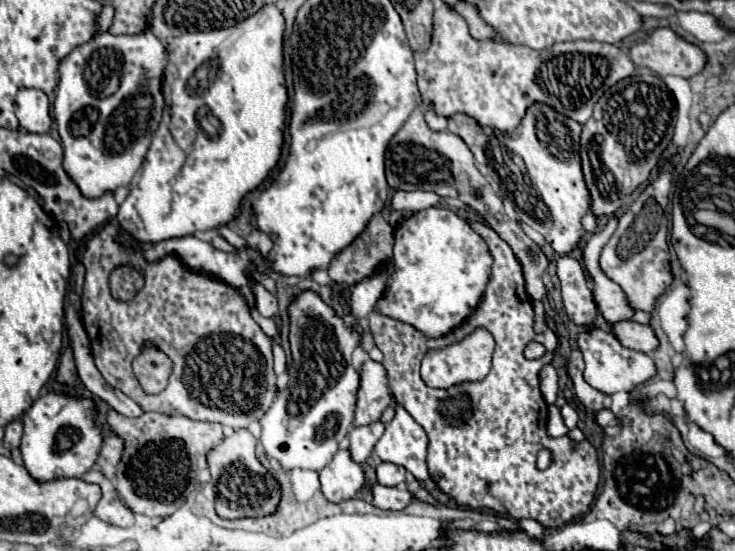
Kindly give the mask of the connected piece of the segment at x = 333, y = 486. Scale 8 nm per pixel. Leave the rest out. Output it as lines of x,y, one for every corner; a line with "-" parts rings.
340,449
334,459
320,471
322,493
330,503
354,499
364,481
366,475
362,467
352,461
348,449

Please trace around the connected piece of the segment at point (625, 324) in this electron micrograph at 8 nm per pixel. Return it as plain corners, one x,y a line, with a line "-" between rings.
620,321
620,323
614,323
612,333
628,349
642,351
642,353
650,353
658,349
658,337
650,325
640,325
636,321

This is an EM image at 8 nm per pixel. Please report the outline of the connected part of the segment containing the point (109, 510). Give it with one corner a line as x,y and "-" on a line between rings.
92,469
88,471
84,477
84,481
88,483
96,483
100,485
102,489
102,499
94,511
96,517
100,517
102,521
108,521
112,525
118,525
118,527
132,527
134,525
134,513
122,503
118,491
114,489
114,485
104,477
102,471
98,469

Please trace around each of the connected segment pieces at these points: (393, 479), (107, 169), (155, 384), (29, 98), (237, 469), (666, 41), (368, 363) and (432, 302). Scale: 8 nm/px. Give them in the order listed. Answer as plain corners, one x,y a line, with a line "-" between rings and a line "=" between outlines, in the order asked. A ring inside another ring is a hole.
380,463
380,465
376,467
376,475
378,475
378,483
380,483
380,485
394,487
394,485
404,483
406,469
400,467
400,465
394,465
394,463
=
142,31
136,35
98,33
92,41
76,47
60,61
60,83
54,99
54,117
64,147
64,169
88,197
100,197
118,187
130,185
136,171
142,167
152,135
158,129
164,97
162,79
166,67
166,47
152,35
-
122,105
122,113
114,113
=
154,345
142,347
142,387
148,393
160,393
172,371
172,361
=
20,89
16,95
16,117
30,133
48,133
52,127
50,101
40,89
=
238,429
208,453
208,465
218,487
218,495
228,503
228,519
272,515
280,503
280,485
258,461
258,457
254,455
254,447
256,437
248,429
=
670,27
656,29
652,45
646,41
632,45
628,55
638,67
650,67
660,75
692,77
706,65
706,53
698,45
678,37
=
366,359
364,365
360,367
360,391
358,391
358,403
356,403
356,417
354,425
370,425
380,419
382,411
390,405
390,387
388,387
388,377
386,369
382,363
376,363
372,359
=
428,207
412,213
410,219
400,223
394,229
394,273
386,281
382,297
376,301
376,311
388,315
396,321
412,325
426,337
442,337
468,319
472,311
478,307
484,289
490,279
490,267
494,263
486,241
470,227
466,219
456,215
446,207

